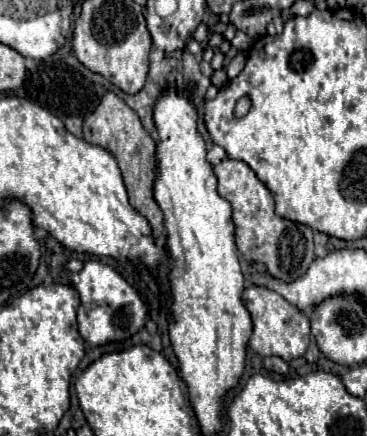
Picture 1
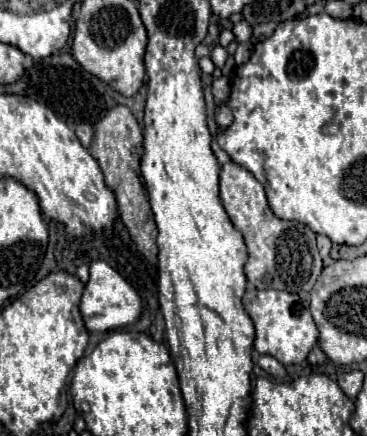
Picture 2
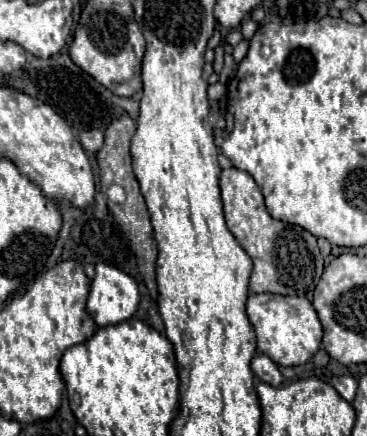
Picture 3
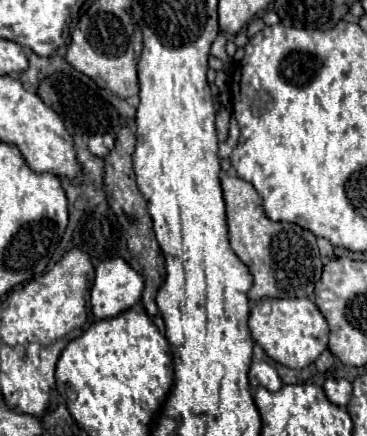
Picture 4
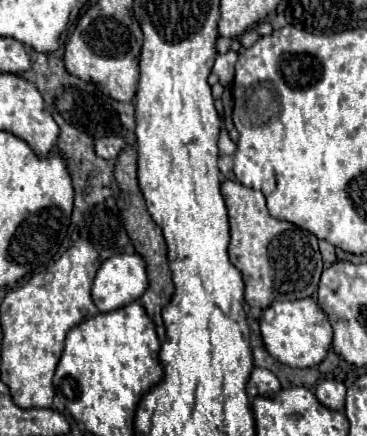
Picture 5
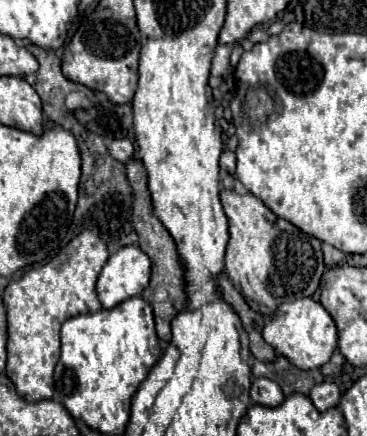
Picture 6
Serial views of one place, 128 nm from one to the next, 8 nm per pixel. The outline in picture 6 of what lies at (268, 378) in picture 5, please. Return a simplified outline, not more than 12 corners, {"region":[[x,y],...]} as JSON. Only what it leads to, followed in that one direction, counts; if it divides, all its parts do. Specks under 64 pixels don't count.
{"region":[[264,376],[252,380],[254,404],[276,406],[284,400],[280,386]]}

